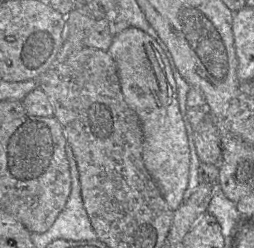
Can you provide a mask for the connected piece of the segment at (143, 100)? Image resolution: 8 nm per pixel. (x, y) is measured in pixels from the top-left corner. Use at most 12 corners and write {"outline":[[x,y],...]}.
{"outline":[[125,24],[108,39],[139,117],[143,160],[171,210],[184,199],[189,138],[168,60]]}

